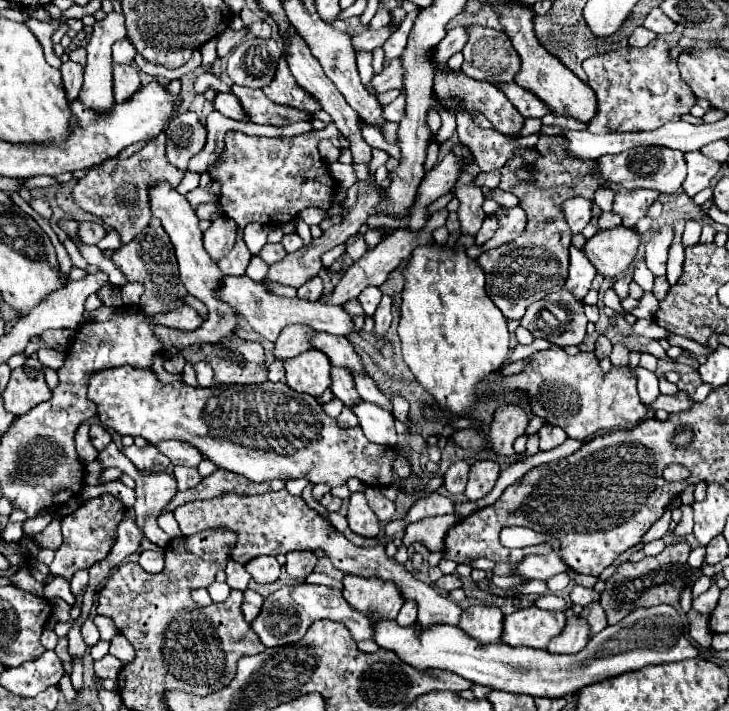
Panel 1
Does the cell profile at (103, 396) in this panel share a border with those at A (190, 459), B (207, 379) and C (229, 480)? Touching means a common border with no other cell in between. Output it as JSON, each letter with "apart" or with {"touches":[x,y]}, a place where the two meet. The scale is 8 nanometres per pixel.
{"A":{"touches":[182,442]},"B":{"touches":[207,386]},"C":{"touches":[247,478]}}

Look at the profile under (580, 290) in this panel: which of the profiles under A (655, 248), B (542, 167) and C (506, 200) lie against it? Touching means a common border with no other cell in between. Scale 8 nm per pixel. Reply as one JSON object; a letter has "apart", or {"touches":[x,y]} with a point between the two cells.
{"A":"apart","B":{"touches":[568,265]},"C":"apart"}

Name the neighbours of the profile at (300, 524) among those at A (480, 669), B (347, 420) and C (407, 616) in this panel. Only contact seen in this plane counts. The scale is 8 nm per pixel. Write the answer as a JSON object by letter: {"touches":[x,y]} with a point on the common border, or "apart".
{"A":{"touches":[441,624]},"B":"apart","C":{"touches":[416,606]}}

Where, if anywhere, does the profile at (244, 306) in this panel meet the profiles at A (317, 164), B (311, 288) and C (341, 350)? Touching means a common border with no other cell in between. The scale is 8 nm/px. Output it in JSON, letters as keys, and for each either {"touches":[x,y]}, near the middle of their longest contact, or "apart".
{"A":{"touches":[234,274]},"B":{"touches":[306,299]},"C":{"touches":[331,334]}}

